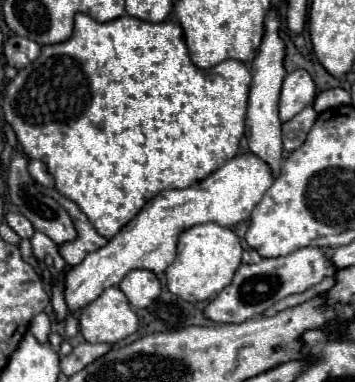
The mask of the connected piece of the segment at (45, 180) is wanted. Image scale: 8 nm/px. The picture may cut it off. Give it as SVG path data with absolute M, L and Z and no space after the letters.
M30 160L28 170L30 170L32 178L34 178L38 184L42 184L42 186L46 186L46 188L54 188L54 178L48 174L46 164L44 164L42 160Z

